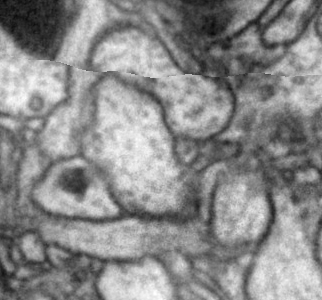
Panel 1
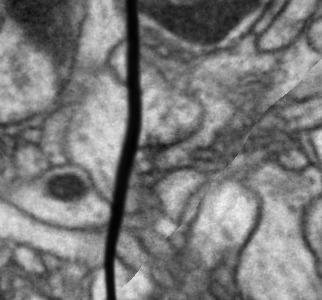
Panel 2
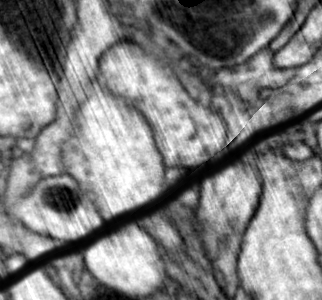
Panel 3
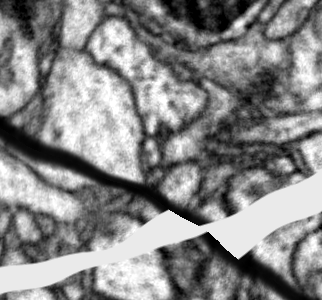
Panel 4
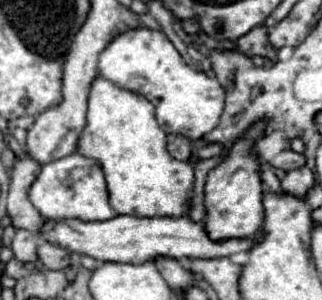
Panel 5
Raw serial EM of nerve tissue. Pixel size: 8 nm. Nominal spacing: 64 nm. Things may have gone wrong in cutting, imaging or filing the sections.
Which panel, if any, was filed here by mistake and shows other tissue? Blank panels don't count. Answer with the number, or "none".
none

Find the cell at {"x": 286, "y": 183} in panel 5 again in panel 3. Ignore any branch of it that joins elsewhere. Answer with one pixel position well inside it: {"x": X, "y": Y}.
{"x": 301, "y": 152}

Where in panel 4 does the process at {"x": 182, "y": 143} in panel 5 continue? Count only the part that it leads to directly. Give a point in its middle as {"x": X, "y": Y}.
{"x": 150, "y": 156}

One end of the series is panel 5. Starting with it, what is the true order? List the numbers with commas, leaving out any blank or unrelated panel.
5, 1, 3, 2, 4

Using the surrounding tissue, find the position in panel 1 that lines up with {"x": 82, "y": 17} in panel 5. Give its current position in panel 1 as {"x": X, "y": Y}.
{"x": 73, "y": 16}

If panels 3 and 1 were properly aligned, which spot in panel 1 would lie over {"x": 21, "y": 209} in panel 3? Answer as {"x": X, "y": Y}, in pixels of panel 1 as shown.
{"x": 33, "y": 191}

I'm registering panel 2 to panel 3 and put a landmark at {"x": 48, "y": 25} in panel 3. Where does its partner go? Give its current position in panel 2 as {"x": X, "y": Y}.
{"x": 58, "y": 19}

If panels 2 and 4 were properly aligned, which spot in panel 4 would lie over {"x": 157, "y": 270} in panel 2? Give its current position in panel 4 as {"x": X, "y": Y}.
{"x": 183, "y": 278}

